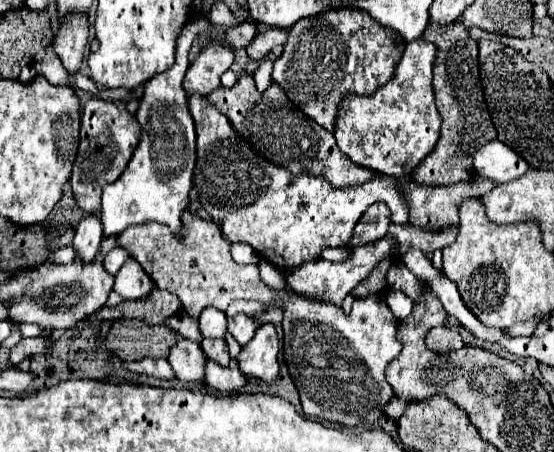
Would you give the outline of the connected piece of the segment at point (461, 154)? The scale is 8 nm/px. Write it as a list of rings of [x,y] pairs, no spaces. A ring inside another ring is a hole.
[[[430,22],[424,30],[424,40],[438,46],[436,62],[434,62],[434,96],[436,106],[442,116],[442,134],[428,158],[420,162],[414,172],[414,180],[422,186],[450,186],[464,180],[470,180],[474,174],[472,154],[496,138],[496,130],[492,126],[482,84],[478,78],[478,44],[470,38],[466,26],[462,22],[452,22],[448,26],[438,26]]]

